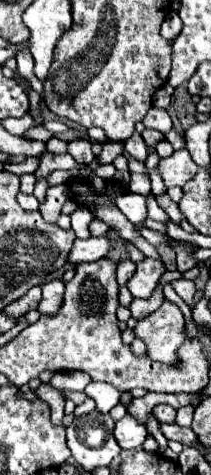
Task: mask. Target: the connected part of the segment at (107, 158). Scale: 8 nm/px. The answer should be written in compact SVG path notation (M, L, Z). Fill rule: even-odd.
M108 141L108 143L104 143L104 145L102 145L102 153L100 153L100 155L96 155L96 161L98 161L100 165L112 163L112 161L122 153L122 149L124 149L124 143Z

